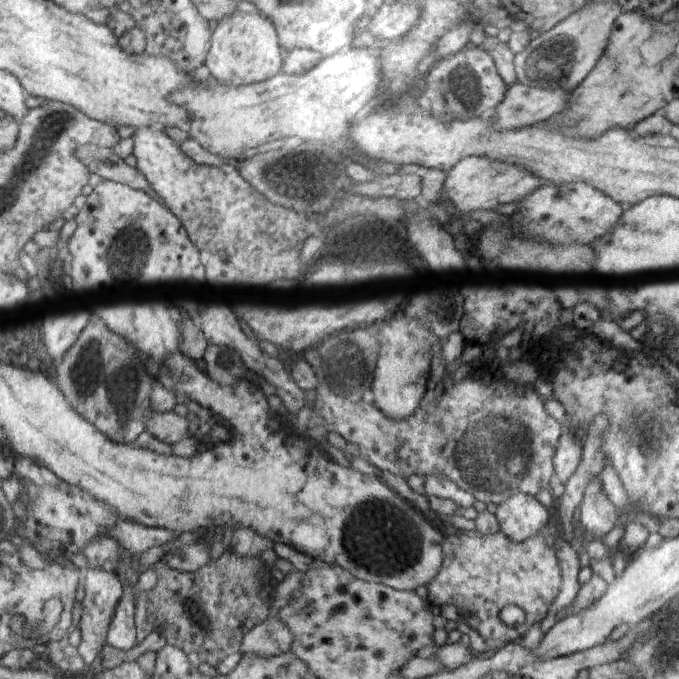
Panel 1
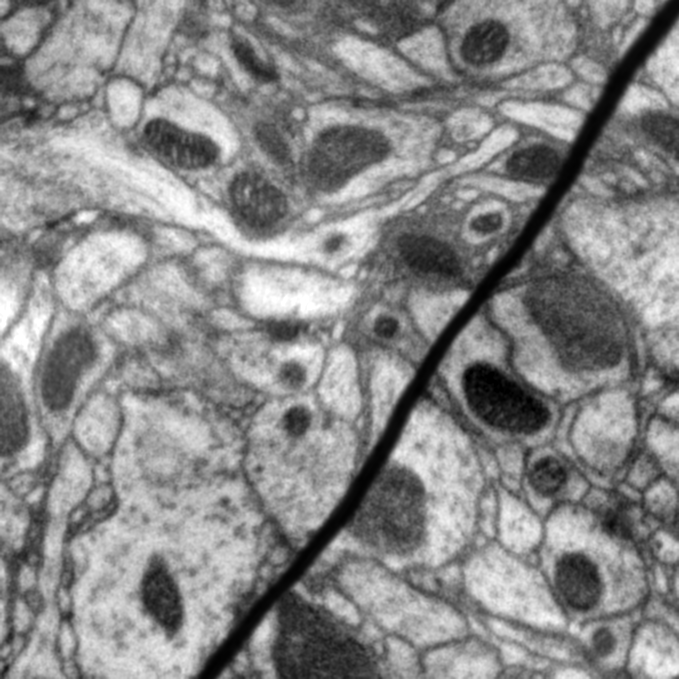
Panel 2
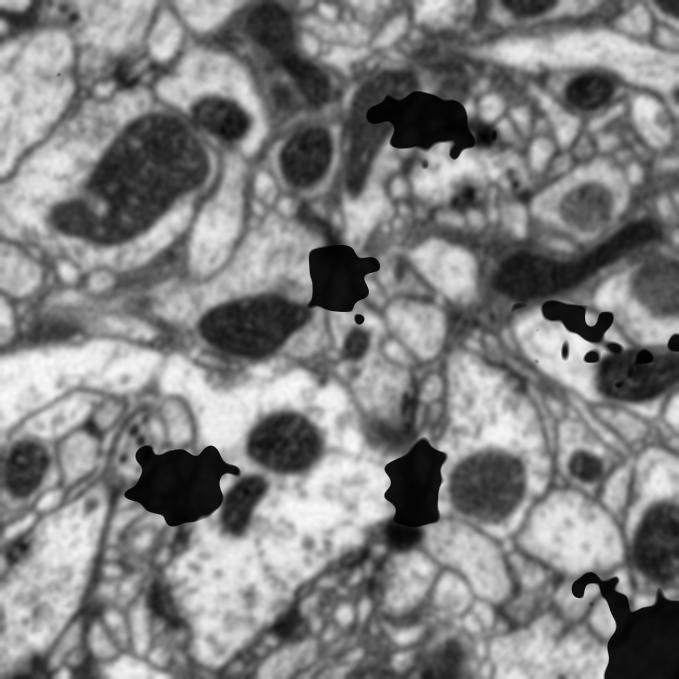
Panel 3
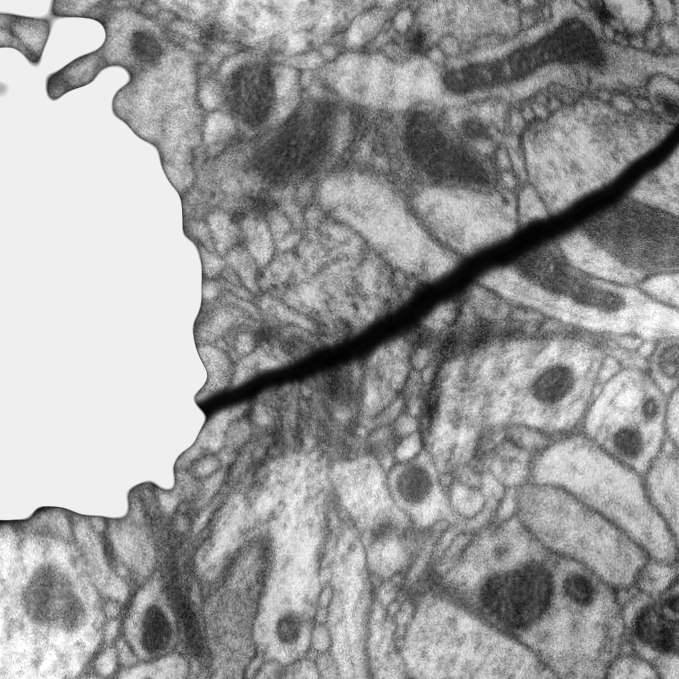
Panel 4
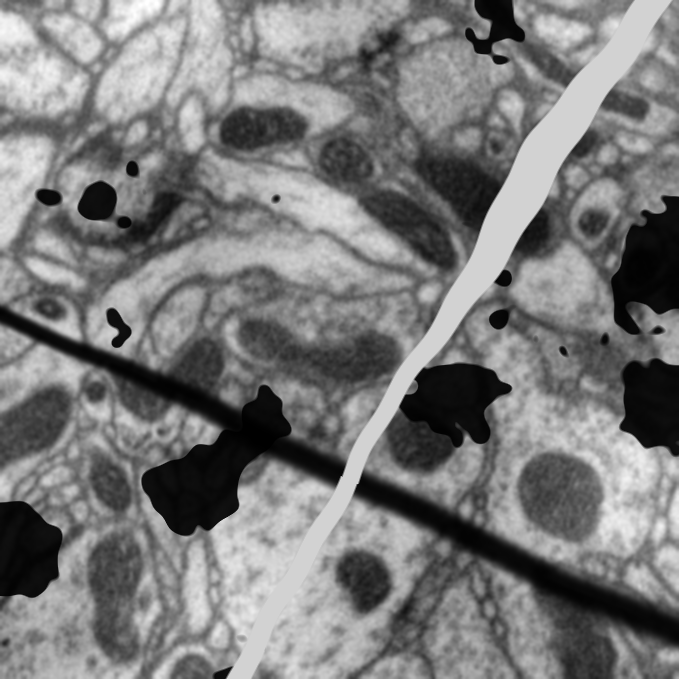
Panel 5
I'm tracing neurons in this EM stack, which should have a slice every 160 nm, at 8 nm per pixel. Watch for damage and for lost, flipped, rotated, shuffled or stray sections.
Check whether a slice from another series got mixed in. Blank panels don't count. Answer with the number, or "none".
1

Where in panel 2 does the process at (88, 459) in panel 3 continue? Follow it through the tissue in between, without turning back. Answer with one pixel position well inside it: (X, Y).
(2, 515)

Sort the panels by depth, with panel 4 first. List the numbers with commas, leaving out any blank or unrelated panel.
4, 5, 2, 3

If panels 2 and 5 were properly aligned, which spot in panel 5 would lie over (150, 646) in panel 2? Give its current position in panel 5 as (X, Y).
(335, 598)

